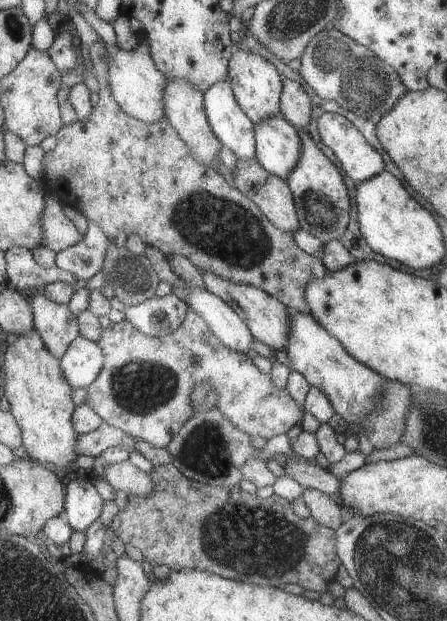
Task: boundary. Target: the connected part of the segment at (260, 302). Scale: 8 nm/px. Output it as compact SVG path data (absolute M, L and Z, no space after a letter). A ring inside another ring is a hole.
M200 272L200 274L203 282L205 282L205 289L221 298L245 322L245 326L249 328L253 338L273 351L285 352L285 344L287 344L287 338L289 338L287 336L287 330L289 330L287 316L289 316L290 310L284 304L254 286L227 282L227 280L221 280L219 276L215 276L212 272Z

